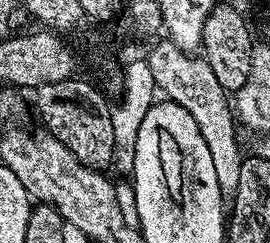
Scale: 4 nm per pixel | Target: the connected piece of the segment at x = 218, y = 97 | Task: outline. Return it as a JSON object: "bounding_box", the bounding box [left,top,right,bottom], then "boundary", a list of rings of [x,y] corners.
{"bounding_box":[149,42,245,198],"boundary":[[[170,42],[157,45],[152,50],[151,56],[149,55],[149,63],[156,89],[166,99],[185,106],[185,110],[193,114],[193,122],[197,122],[205,138],[205,146],[209,146],[209,154],[213,154],[213,166],[217,170],[217,182],[221,186],[221,194],[224,198],[234,198],[241,178],[245,152],[244,149],[243,152],[239,149],[239,140],[235,137],[237,116],[233,111],[232,101],[228,92],[221,86],[221,82],[217,82],[217,74],[213,74],[206,59],[182,52],[176,44]]]}

